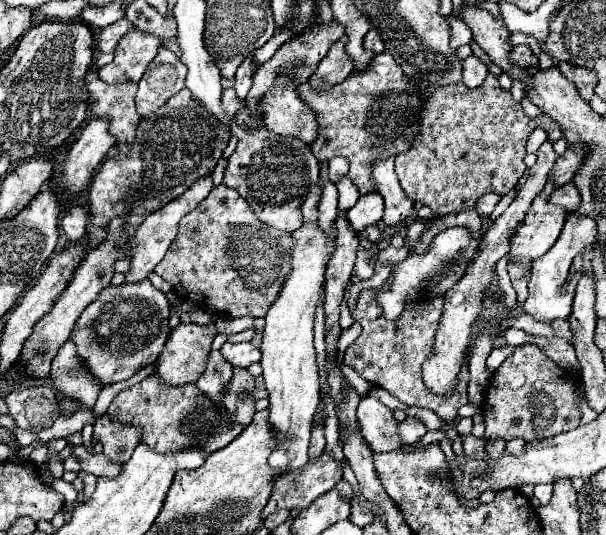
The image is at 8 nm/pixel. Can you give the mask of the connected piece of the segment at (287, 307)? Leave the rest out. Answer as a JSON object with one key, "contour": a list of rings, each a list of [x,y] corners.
{"contour":[[[318,180],[308,196],[302,202],[302,220],[304,224],[294,230],[290,236],[294,240],[290,256],[290,274],[284,280],[284,286],[278,298],[272,302],[266,314],[266,328],[262,338],[262,378],[264,386],[270,392],[270,424],[278,432],[290,434],[288,442],[280,442],[270,454],[270,466],[282,472],[302,468],[308,462],[308,442],[314,422],[314,414],[320,404],[320,374],[316,364],[314,350],[314,318],[316,306],[322,298],[322,284],[326,264],[332,258],[336,246],[336,226],[332,224],[330,234],[318,226],[318,202],[322,198],[324,182]]]}

